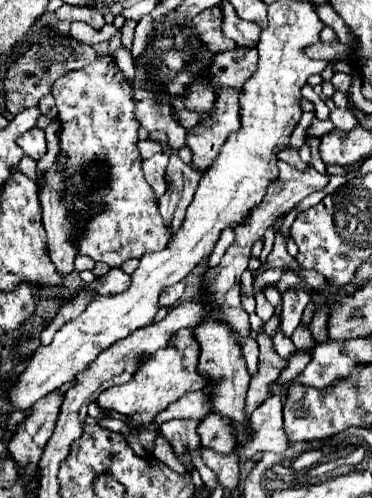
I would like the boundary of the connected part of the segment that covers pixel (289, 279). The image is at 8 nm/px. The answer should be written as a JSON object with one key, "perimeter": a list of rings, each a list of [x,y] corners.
{"perimeter":[[[285,271],[285,275],[283,275],[283,279],[279,281],[279,285],[277,285],[277,289],[281,291],[281,293],[285,293],[289,287],[293,287],[295,283],[303,283],[303,279],[299,277],[299,275],[295,275],[293,271]]]}

